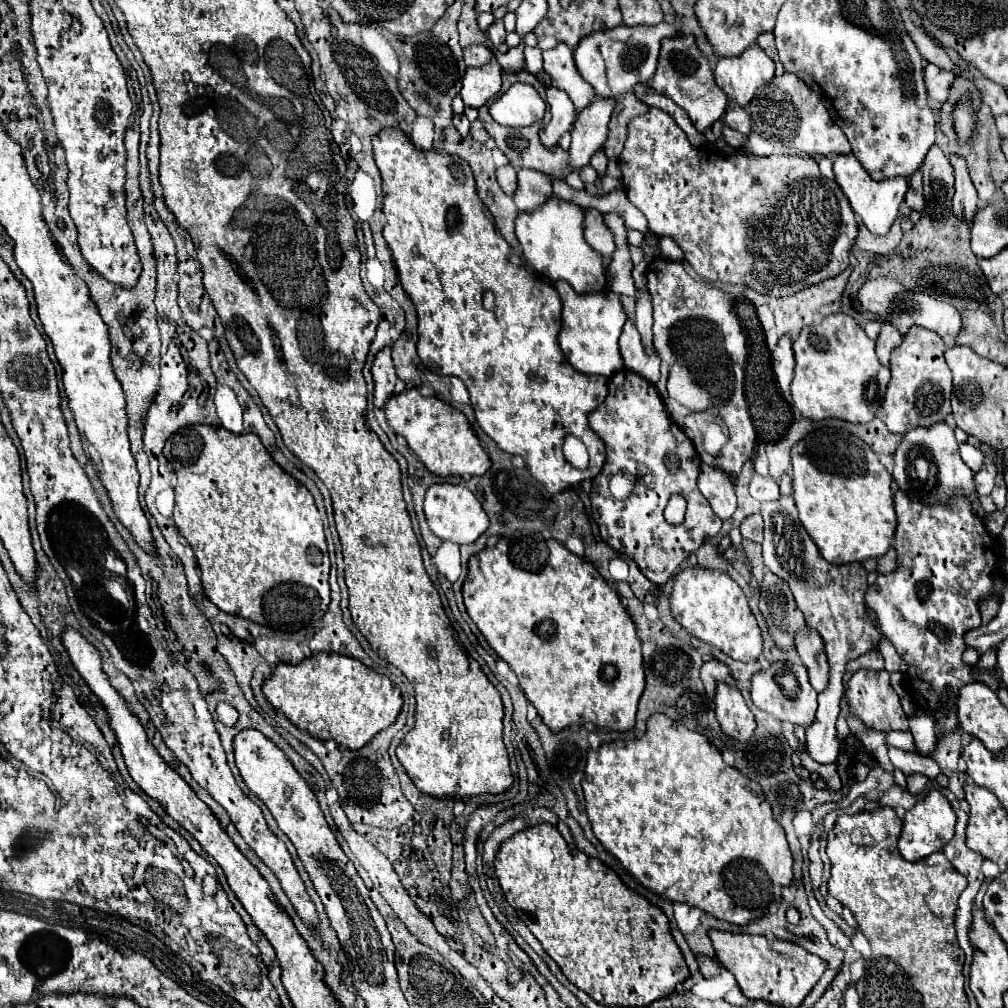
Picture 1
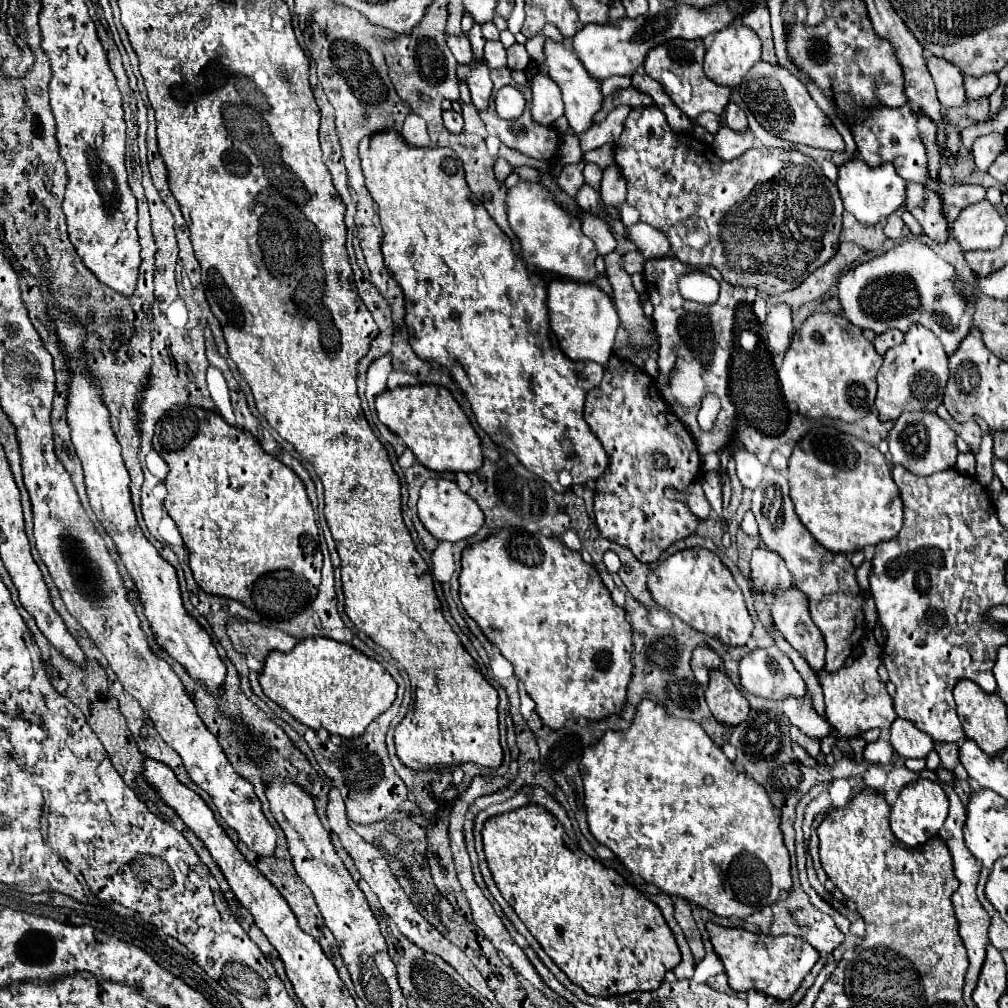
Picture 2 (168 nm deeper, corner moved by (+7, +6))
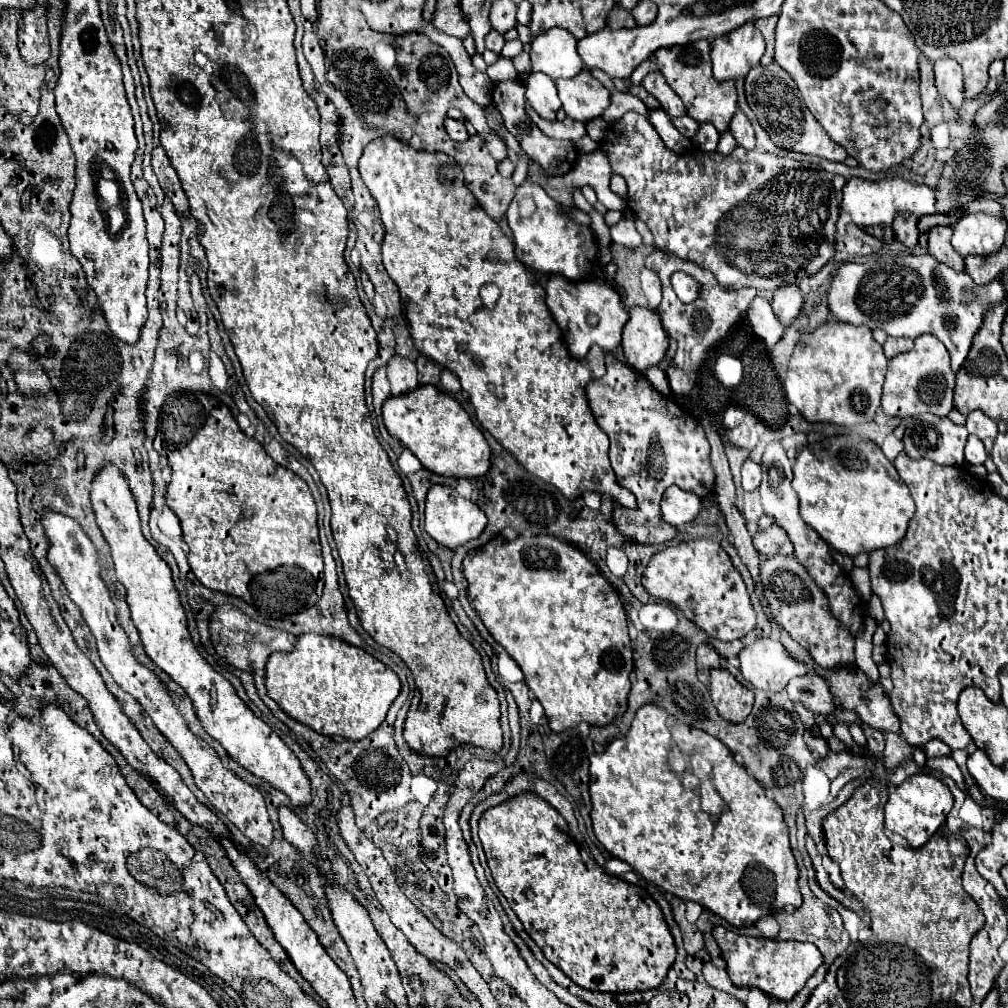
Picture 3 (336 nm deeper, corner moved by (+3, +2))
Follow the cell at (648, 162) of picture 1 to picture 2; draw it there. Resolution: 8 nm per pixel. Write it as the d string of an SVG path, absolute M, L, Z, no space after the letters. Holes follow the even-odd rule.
M649 105L649 107L633 107L631 113L627 115L625 119L625 129L617 141L619 145L615 145L615 161L623 173L623 177L627 179L627 203L633 205L639 213L641 213L641 221L661 229L669 241L671 241L671 249L675 253L675 257L679 257L683 263L687 265L693 265L693 267L709 267L713 265L715 269L719 269L719 273L723 275L725 281L729 281L731 285L743 285L743 287L755 287L763 293L769 293L769 295L781 295L785 291L791 291L793 287L797 287L803 279L807 279L809 273L817 271L821 265L825 265L839 249L839 235L841 235L841 215L843 215L843 203L841 203L841 197L839 197L839 191L835 187L835 183L831 183L823 171L819 171L819 163L813 161L811 157L803 155L803 153L795 153L795 151L787 151L787 149L767 149L767 147L761 147L761 149L749 149L747 153L743 153L741 157L737 157L735 161L719 161L713 151L705 145L701 145L699 141L693 141L691 137L679 137L671 131L671 127L667 125L665 121L665 115L659 107L655 105ZM801 167L815 167L813 175L805 175L805 179L801 183L797 183L799 179L799 169ZM691 219L703 219L705 225L707 225L707 231L709 231L709 245L703 247L701 251L685 245L681 241L681 237L677 235L677 229L679 225L685 225L689 223Z

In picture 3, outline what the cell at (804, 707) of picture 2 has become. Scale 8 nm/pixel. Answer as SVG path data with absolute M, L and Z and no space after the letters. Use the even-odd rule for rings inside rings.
M807 671L803 677L795 677L787 685L787 695L791 701L799 701L807 709L823 715L833 713L835 707L827 681L819 677L815 671Z

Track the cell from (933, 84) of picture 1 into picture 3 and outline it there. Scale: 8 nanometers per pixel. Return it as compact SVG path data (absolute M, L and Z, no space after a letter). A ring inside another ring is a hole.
M953 59L935 61L935 85L941 97L949 99L955 111L959 111L963 103L963 73Z

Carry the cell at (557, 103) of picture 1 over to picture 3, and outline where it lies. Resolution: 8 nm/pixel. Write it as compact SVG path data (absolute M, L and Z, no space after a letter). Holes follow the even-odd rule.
M531 73L525 81L527 87L527 101L531 103L531 107L543 117L553 121L557 109L561 107L555 83L551 81L551 77L543 77L543 73Z

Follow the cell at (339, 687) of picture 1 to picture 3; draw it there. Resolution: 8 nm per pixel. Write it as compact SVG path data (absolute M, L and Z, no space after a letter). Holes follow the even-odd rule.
M303 633L293 651L273 653L265 665L269 697L293 719L321 735L363 739L377 729L401 691L397 673L373 655L335 637Z

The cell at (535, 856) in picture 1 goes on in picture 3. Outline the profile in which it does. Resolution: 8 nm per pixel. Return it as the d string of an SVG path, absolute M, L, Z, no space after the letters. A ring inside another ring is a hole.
M523 791L487 809L479 819L479 839L499 891L509 901L527 935L555 967L589 991L623 993L659 987L675 961L673 935L659 905L645 889L609 875L589 853L583 855L581 847L567 833L567 821L563 821L559 811L531 791Z

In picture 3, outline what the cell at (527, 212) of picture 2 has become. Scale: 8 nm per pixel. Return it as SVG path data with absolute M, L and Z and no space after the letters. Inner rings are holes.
M525 181L517 187L517 195L511 201L507 209L507 221L513 231L513 243L515 243L515 257L525 263L529 269L539 273L555 273L563 275L569 281L579 281L587 277L593 271L593 263L597 259L597 243L593 237L593 231L587 225L575 223L561 205L551 199L543 187ZM521 199L533 199L535 211L531 217L519 215L519 201Z

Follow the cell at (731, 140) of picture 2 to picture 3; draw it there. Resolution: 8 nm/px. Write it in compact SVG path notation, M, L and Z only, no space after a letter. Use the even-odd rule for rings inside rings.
M725 131L725 133L721 135L721 141L719 141L719 147L717 147L717 151L719 151L719 153L731 153L735 147L737 147L737 141L735 141L735 137L733 137L729 131Z

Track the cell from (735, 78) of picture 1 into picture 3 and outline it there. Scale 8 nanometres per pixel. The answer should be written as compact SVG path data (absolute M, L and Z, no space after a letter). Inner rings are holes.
M753 21L713 39L711 61L717 81L745 77L765 53L765 41Z

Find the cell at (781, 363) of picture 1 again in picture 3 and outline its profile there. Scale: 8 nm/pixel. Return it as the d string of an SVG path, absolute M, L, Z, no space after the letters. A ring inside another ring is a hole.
M795 283L781 285L773 295L773 311L785 323L791 325L799 315L803 305L803 295Z

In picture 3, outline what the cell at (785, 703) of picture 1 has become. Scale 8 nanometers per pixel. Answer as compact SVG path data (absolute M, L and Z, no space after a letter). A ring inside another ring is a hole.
M757 637L753 645L747 645L741 649L739 653L741 659L741 673L745 677L745 681L749 681L753 687L763 689L763 691L783 691L785 685L799 675L807 673L807 665L795 657L791 657L791 653L787 653L785 645L781 641L773 641L769 637Z

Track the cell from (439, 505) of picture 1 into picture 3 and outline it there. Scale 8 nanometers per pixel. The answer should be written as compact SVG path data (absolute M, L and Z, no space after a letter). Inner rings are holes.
M433 485L427 493L425 501L425 531L443 547L455 549L471 539L477 539L479 533L483 533L487 525L487 517L483 517L483 511L469 499L461 497L455 489L445 485Z

